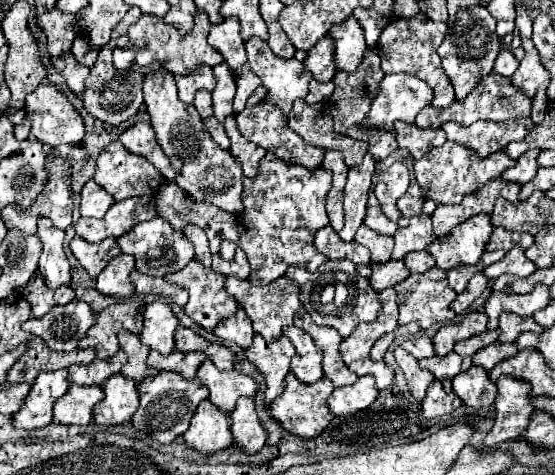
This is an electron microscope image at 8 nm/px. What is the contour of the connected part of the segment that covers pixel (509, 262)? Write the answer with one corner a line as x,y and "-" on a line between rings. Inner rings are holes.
512,248
500,262
490,264
484,268
484,274
490,280
496,280
500,274
514,274
514,276
530,276
536,270
536,266
524,256
522,248

